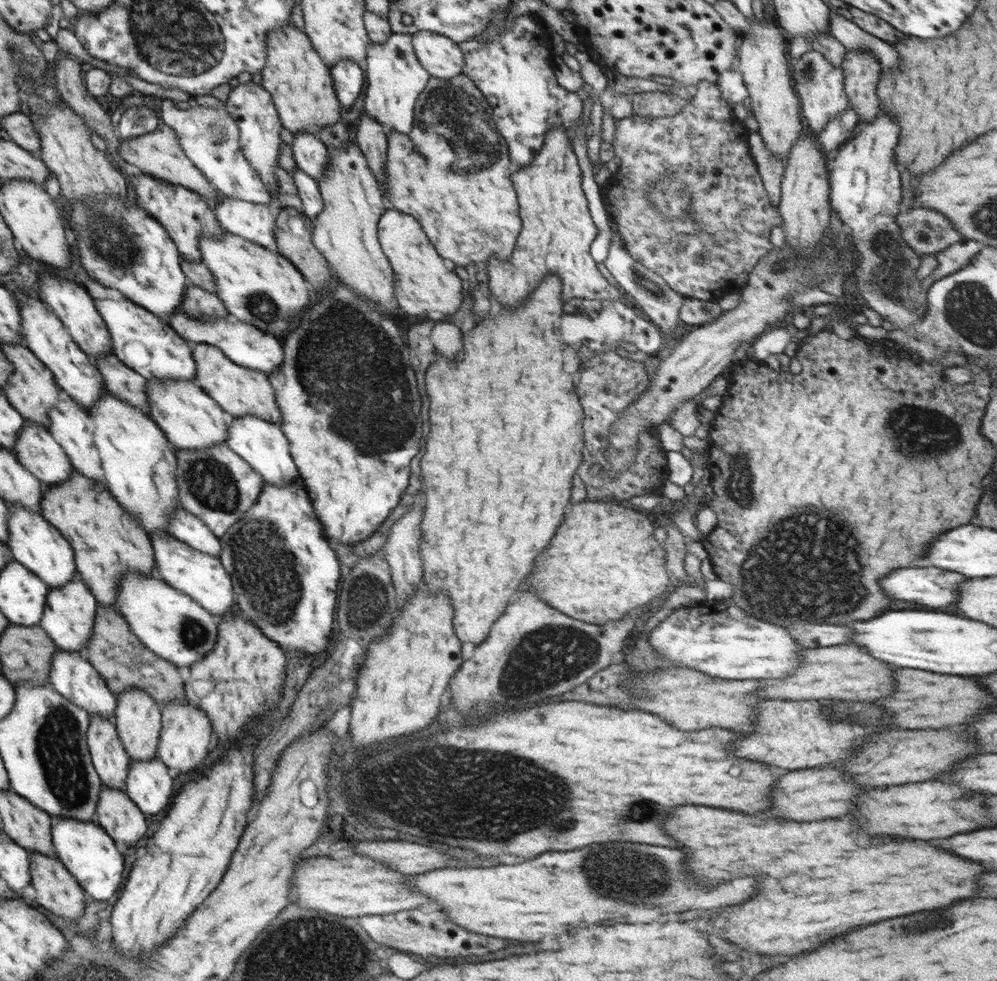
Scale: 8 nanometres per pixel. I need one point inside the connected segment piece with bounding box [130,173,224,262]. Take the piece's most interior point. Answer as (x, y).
(185, 214)

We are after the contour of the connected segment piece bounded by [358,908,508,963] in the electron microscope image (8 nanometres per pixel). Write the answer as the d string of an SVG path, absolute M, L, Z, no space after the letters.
M420 908L414 910L404 910L398 913L386 915L368 915L364 918L358 918L360 926L366 930L366 934L374 939L374 942L382 942L384 946L394 948L396 952L408 953L417 960L423 962L434 962L434 954L444 956L444 958L472 958L472 956L484 956L484 952L498 952L504 950L508 946L506 940L492 936L484 936L476 934L462 926L458 926L450 922L444 912L432 912L432 914L424 914L420 912Z

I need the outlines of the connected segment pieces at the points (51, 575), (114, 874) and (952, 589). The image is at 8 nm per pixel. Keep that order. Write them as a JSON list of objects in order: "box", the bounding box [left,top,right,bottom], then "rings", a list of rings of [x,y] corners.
[{"box":[6,504,77,588],"rings":[[[9,504],[7,527],[9,537],[6,544],[12,558],[43,579],[50,588],[61,588],[76,578],[77,562],[74,546],[44,515],[20,504]]]},{"box":[52,817,124,901],"rings":[[[53,817],[52,837],[57,858],[79,882],[90,900],[108,901],[118,890],[124,874],[124,857],[113,837],[96,821]]]},{"box":[880,568,964,608],"rings":[[[900,568],[882,578],[880,586],[894,600],[952,608],[956,602],[956,584],[964,580],[962,574],[938,568]]]}]

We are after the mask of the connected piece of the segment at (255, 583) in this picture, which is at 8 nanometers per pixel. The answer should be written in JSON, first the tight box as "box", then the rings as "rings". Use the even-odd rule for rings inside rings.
{"box":[219,478,341,656],"rings":[[[301,478],[290,486],[265,484],[262,494],[242,518],[219,537],[222,563],[232,575],[237,591],[238,613],[252,621],[284,650],[300,650],[308,656],[326,650],[337,608],[336,586],[341,576],[335,550],[329,545]]]}

